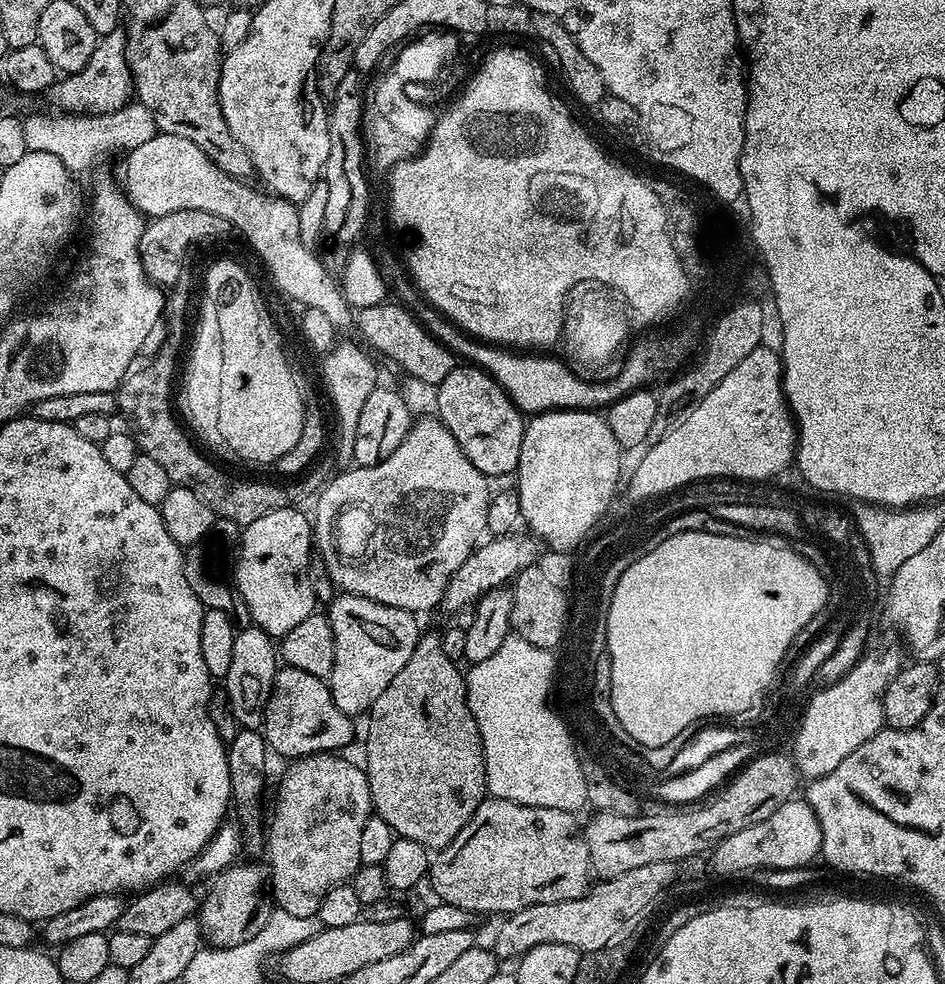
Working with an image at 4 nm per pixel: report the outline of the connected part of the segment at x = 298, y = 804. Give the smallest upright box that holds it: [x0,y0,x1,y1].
[266,754,374,918]

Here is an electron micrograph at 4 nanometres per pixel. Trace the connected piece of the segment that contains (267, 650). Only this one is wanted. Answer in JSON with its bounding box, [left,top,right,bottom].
[222,626,278,729]

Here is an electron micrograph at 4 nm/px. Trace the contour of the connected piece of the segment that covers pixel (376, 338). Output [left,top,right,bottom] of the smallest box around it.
[354,302,457,386]

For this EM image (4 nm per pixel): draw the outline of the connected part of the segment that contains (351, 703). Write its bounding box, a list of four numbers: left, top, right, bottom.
[326,595,422,718]

